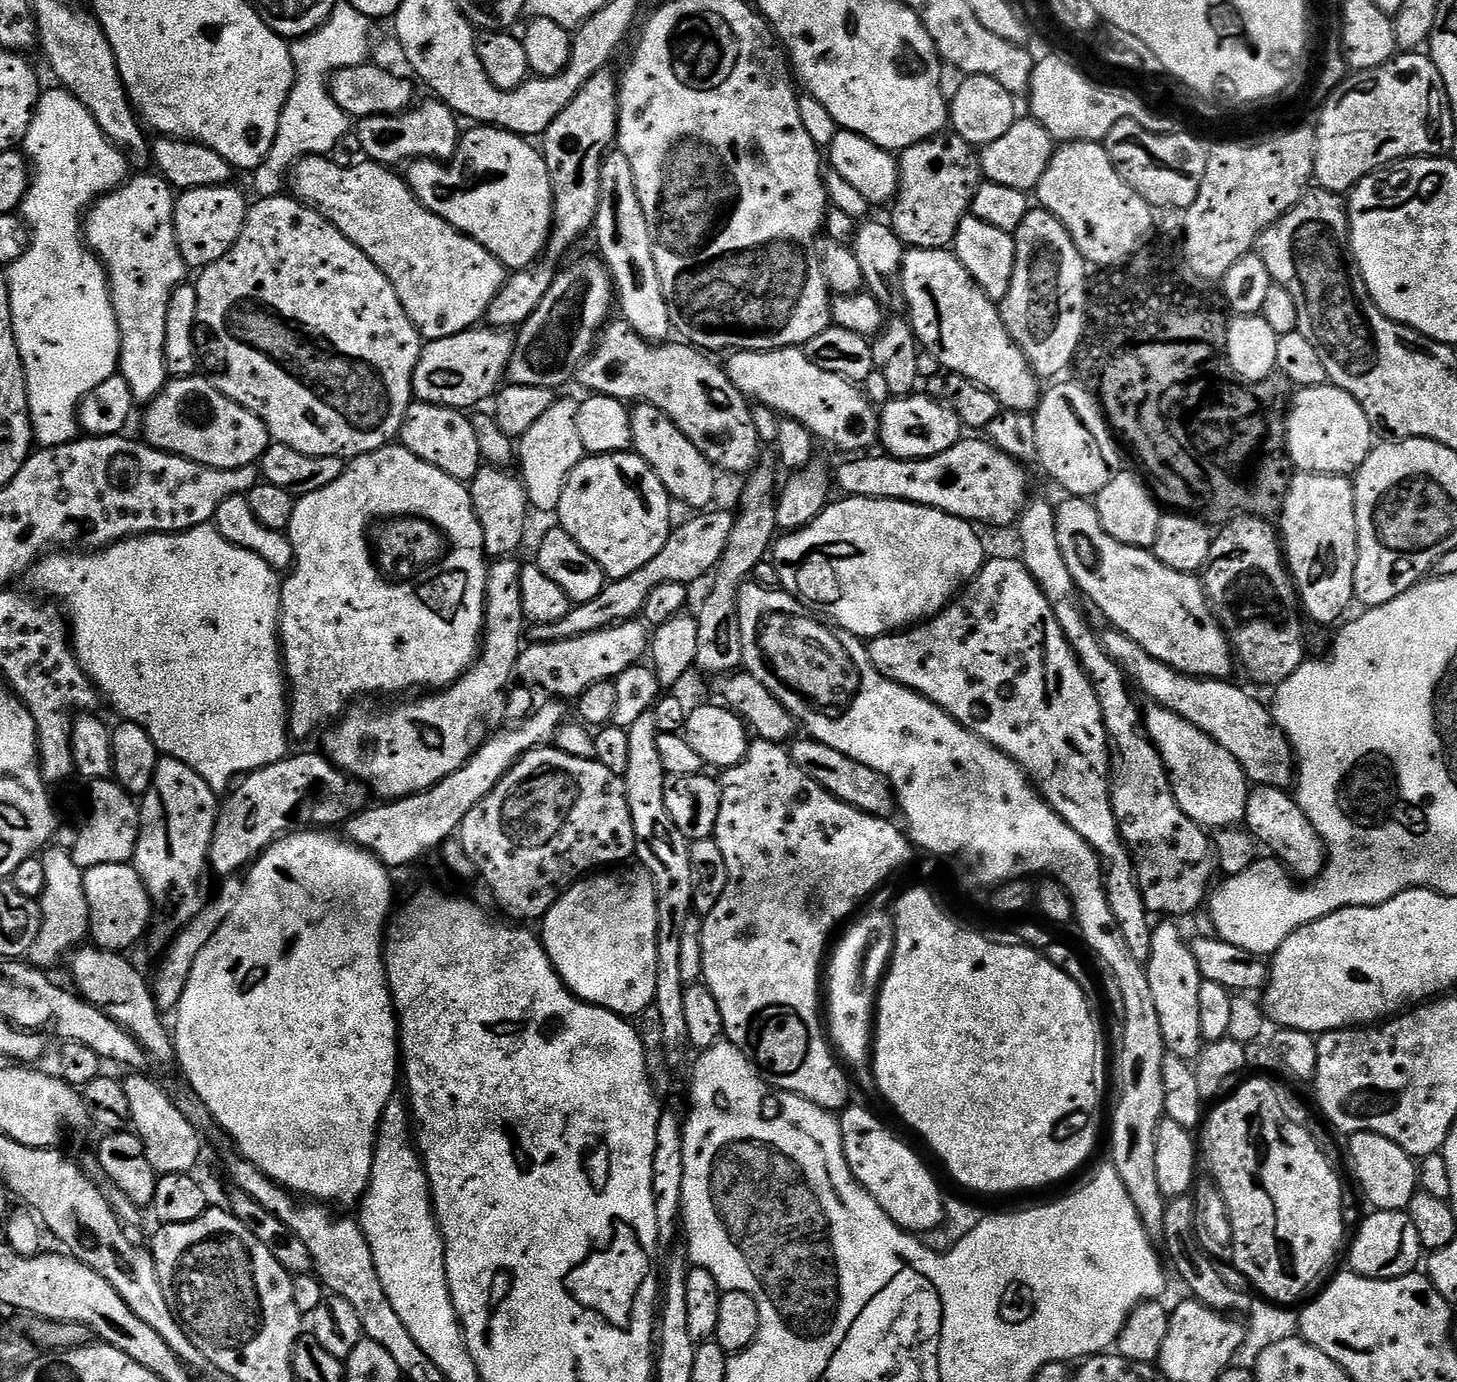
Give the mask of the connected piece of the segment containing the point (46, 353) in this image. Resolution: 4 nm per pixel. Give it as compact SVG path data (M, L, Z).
M52 86L49 92L47 89L41 95L34 118L30 122L30 130L24 139L22 151L30 161L30 179L26 194L23 200L20 201L18 212L19 215L24 217L24 223L30 226L30 243L26 254L22 254L22 258L18 258L11 264L6 272L8 293L10 294L10 310L12 311L14 338L24 367L26 390L28 391L28 409L32 419L32 434L35 443L40 448L57 448L63 444L71 444L73 440L81 435L80 404L86 398L86 394L90 394L90 390L94 390L94 386L99 386L102 382L106 382L106 378L117 375L120 366L120 331L118 330L116 311L112 305L112 291L108 288L108 271L104 269L104 264L96 257L96 253L84 243L82 217L100 197L105 196L107 192L116 191L121 184L129 179L130 165L128 159L102 134L98 122L94 122L94 118L90 114L90 110L86 110L86 106L82 106L82 102L78 102L78 98L74 98L59 86Z

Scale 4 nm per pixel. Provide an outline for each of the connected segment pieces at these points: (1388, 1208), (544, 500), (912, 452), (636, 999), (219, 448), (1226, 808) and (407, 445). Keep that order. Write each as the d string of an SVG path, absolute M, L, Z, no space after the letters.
M1373 1132L1351 1133L1348 1144L1348 1156L1352 1159L1352 1168L1356 1171L1359 1191L1373 1205L1373 1209L1382 1212L1399 1212L1407 1209L1409 1202L1418 1191L1418 1168L1413 1157L1407 1156L1394 1142L1382 1138Z
M557 400L526 430L526 434L518 441L519 475L524 482L524 489L528 491L528 502L533 509L540 512L555 513L562 502L562 490L568 481L568 475L584 459L586 453L582 439L579 438L577 419L579 403L576 400Z
M913 394L898 396L888 401L879 409L880 422L879 443L884 443L883 451L900 460L921 460L942 454L942 450L950 450L962 439L962 425L947 404L931 395Z
M633 866L629 872L616 872L620 871L608 870L603 874L592 874L587 878L577 880L572 887L567 888L554 902L554 906L550 911L544 913L542 917L542 925L544 924L542 943L544 949L548 951L552 967L556 969L564 985L577 998L586 1001L588 1004L597 1004L599 1008L616 1012L619 1016L635 1018L640 1012L656 1003L656 987L658 986L658 906L656 905L656 887L650 878L650 874L639 866Z
M203 375L182 376L169 379L164 389L152 400L147 401L144 412L144 436L143 443L149 444L151 448L157 448L163 452L173 452L176 456L185 456L206 466L215 468L241 468L256 464L264 456L270 437L262 418L258 418L250 410L238 406L226 394L217 390L211 379Z
M1159 706L1149 707L1144 727L1160 756L1172 782L1172 792L1178 806L1194 823L1208 830L1223 830L1239 825L1246 814L1250 781L1242 766L1229 752L1222 750L1198 726L1186 722L1178 714Z
M414 402L406 410L398 440L410 454L422 458L422 462L430 462L430 466L450 474L450 478L470 482L480 473L482 457L478 437L474 434L471 419L461 409Z

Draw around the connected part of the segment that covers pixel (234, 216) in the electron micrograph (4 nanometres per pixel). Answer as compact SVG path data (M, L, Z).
M219 184L209 188L189 188L181 191L176 197L174 210L174 230L178 238L178 250L189 269L203 270L238 242L242 226L248 217L250 200L247 200L238 189L228 184Z

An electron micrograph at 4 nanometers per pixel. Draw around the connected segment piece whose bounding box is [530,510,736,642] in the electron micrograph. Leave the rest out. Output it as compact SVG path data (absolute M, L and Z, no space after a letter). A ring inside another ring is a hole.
M697 511L695 514L689 515L692 517L685 524L677 523L673 527L672 533L666 538L666 546L662 546L662 550L658 550L658 554L654 554L654 558L650 558L650 562L646 562L646 566L642 566L642 570L634 570L634 574L626 574L626 578L605 583L604 588L598 594L598 598L594 598L585 604L573 606L566 614L566 618L562 618L553 624L535 625L530 632L531 639L536 642L569 640L570 638L578 638L587 632L613 628L615 624L637 619L643 613L646 598L650 598L650 590L658 590L658 586L662 586L666 582L678 582L692 586L695 585L695 580L702 579L704 575L707 577L719 564L722 554L726 550L726 542L730 542L730 530L734 530L736 525L736 516L733 513L712 511Z

